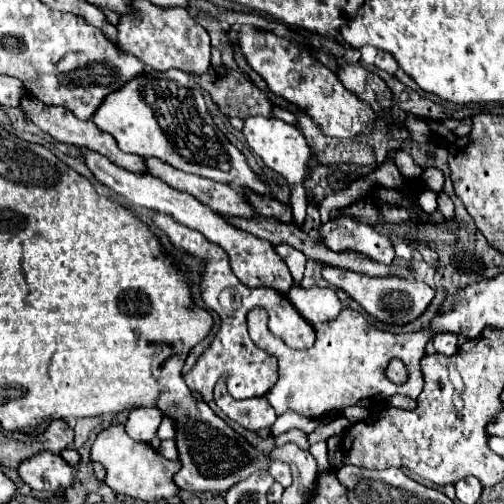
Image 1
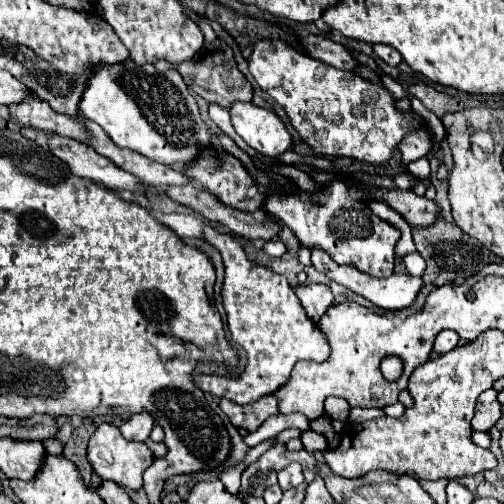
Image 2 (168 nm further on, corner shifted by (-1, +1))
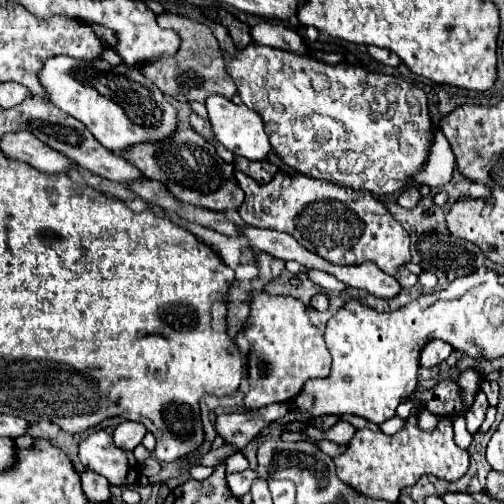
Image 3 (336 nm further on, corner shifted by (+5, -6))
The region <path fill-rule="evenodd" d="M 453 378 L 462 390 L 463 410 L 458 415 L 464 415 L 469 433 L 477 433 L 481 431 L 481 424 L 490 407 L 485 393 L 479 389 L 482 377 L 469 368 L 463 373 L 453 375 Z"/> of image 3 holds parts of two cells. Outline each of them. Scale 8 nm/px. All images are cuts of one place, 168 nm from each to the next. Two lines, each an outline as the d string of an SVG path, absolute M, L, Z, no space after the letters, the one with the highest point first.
M469 368L463 373L453 375L455 382L458 383L462 390L463 410L458 415L465 415L466 410L473 404L476 398L476 393L480 391L482 377L473 369Z
M481 390L478 391L475 400L473 400L473 404L469 406L469 409L466 410L464 415L469 433L474 434L481 431L480 427L483 424L488 407L490 405L485 393Z

